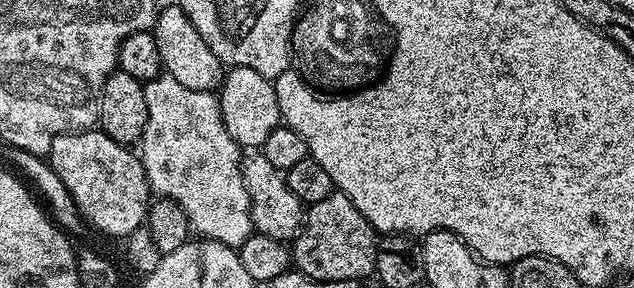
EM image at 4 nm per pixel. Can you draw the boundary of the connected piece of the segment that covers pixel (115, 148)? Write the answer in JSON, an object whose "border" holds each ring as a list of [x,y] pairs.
{"border":[[[88,129],[85,131],[68,131],[65,135],[58,135],[51,146],[49,164],[56,171],[57,177],[64,182],[65,189],[71,194],[72,201],[79,208],[80,216],[86,218],[99,231],[107,235],[125,237],[133,233],[138,227],[144,226],[149,206],[149,188],[147,174],[143,168],[142,158],[135,155],[126,143],[113,141],[102,129]]]}

